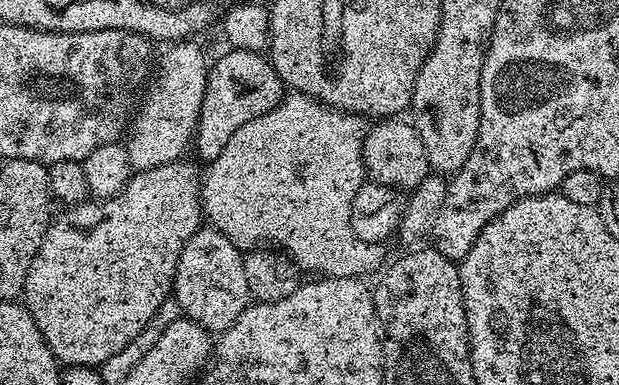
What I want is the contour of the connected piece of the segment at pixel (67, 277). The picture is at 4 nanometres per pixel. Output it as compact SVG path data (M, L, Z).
M181 158L170 162L166 166L158 166L154 170L136 172L132 179L128 181L126 187L117 196L112 196L108 200L96 200L95 202L85 202L83 204L73 204L63 209L64 213L57 215L48 226L48 232L44 236L42 246L38 254L34 254L34 262L30 262L30 270L24 279L24 290L22 293L22 303L34 318L42 338L50 346L52 353L56 355L57 361L64 366L102 366L114 354L118 354L154 318L154 314L162 306L164 300L172 296L172 283L175 278L175 266L178 265L178 256L182 253L182 248L187 240L202 227L202 205L200 202L200 185L202 183L201 169L196 169L188 161L188 158Z

